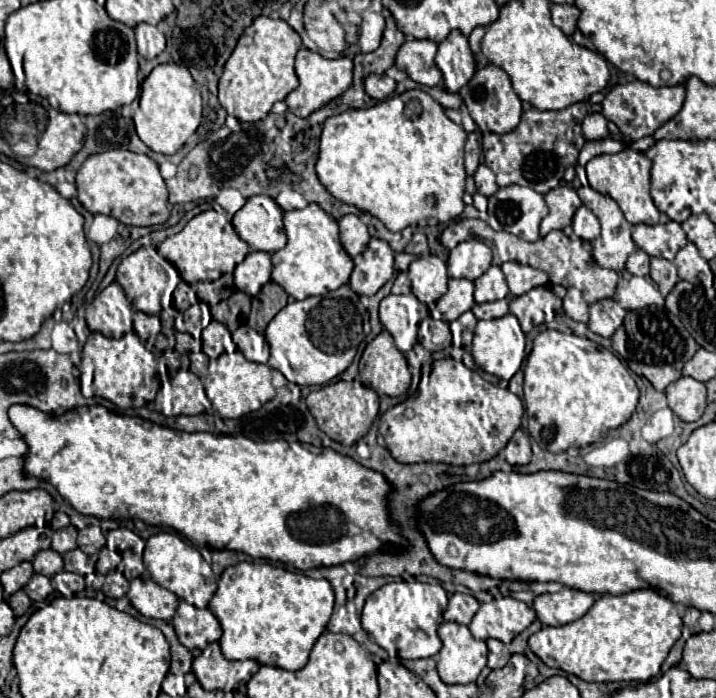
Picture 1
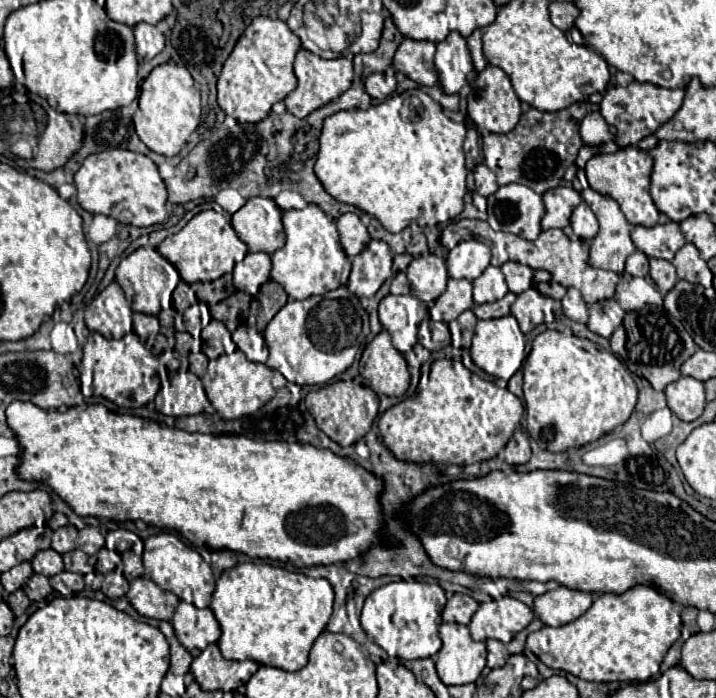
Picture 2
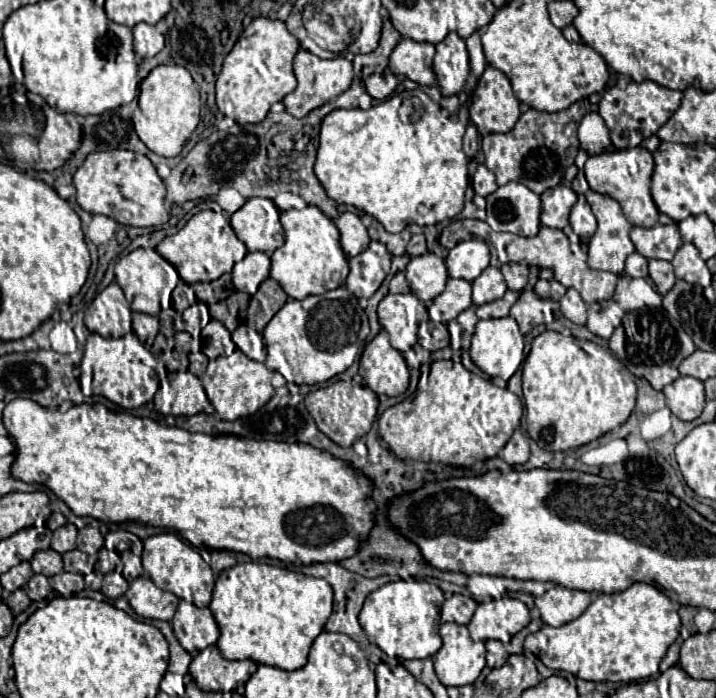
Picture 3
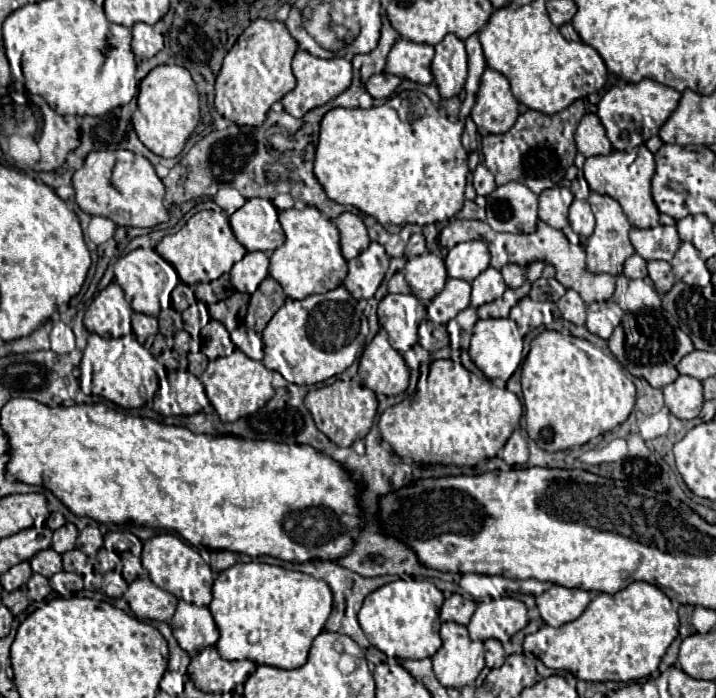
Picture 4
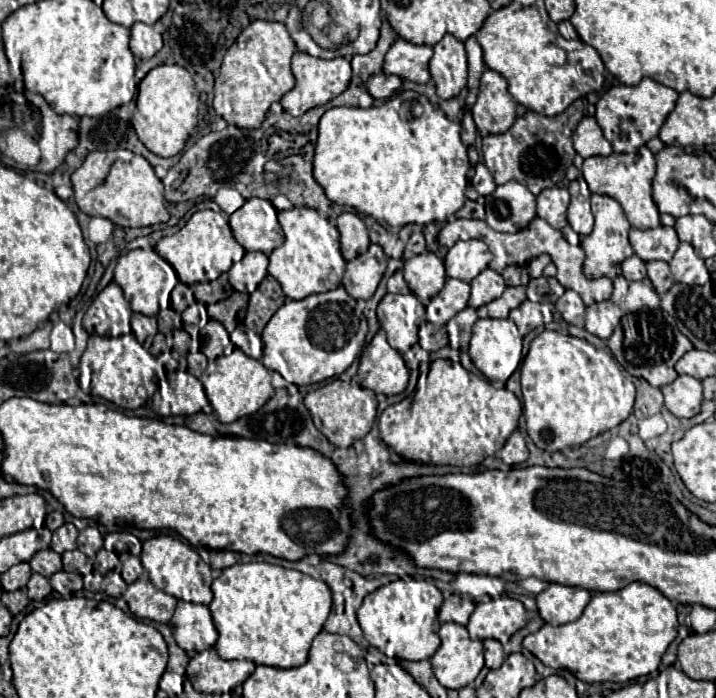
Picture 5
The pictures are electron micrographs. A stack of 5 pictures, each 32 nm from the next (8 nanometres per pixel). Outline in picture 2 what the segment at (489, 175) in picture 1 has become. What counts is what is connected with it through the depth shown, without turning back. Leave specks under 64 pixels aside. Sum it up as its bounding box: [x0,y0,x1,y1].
[474,164,498,196]

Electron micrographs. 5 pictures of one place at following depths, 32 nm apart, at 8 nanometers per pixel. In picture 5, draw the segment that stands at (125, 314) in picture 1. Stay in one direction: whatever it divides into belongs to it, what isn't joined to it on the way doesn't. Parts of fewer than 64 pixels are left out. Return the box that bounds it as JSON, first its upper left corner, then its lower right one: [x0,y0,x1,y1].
[84,282,132,338]

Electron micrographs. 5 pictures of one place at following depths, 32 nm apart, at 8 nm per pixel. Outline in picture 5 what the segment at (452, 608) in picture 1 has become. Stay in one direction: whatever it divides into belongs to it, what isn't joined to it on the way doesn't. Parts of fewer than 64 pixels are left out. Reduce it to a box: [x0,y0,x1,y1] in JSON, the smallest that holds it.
[440,594,474,624]

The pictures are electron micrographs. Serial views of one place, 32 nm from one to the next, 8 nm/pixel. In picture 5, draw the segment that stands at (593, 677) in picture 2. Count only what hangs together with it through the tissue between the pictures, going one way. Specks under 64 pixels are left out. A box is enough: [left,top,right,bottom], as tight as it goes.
[522,582,678,682]

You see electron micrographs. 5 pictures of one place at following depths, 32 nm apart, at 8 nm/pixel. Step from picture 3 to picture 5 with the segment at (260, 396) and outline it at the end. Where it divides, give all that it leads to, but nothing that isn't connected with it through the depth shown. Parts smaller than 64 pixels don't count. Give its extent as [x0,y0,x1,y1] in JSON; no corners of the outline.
[200,350,274,422]

